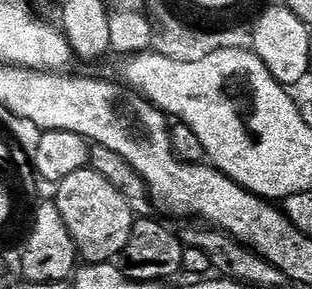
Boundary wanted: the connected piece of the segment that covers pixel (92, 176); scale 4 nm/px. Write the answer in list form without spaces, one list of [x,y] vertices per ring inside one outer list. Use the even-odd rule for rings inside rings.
[[[87,166],[60,181],[56,186],[56,192],[58,209],[72,234],[79,257],[86,264],[113,261],[128,243],[128,234],[132,234],[132,226],[136,219],[128,202],[120,198],[120,190],[116,190],[116,186],[108,182],[108,178]]]

